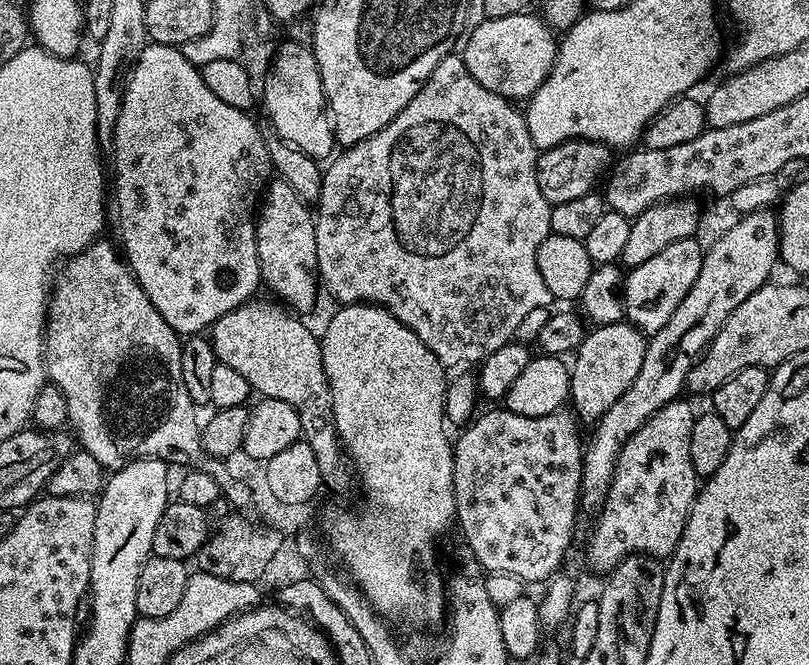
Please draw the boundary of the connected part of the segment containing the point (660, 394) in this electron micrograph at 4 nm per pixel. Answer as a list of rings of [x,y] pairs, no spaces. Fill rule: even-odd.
[[[772,210],[743,213],[722,238],[706,249],[702,270],[698,278],[694,278],[690,294],[686,294],[678,310],[670,314],[670,322],[666,322],[662,330],[651,333],[638,378],[634,378],[626,394],[622,394],[622,398],[618,398],[618,402],[614,402],[614,406],[610,406],[610,410],[606,410],[606,414],[595,421],[596,433],[592,441],[587,441],[580,479],[580,505],[583,511],[595,513],[603,507],[612,488],[614,470],[624,443],[653,414],[662,410],[662,406],[685,391],[687,375],[718,334],[719,328],[750,294],[769,283],[771,276],[768,275],[772,267],[778,264],[779,254],[780,221]]]

